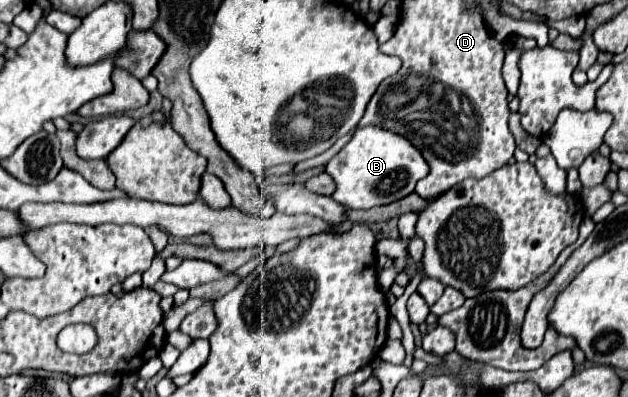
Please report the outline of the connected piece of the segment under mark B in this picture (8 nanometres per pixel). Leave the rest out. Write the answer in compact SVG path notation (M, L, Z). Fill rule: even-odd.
M367 126L357 130L353 138L329 160L325 172L335 180L335 192L331 198L341 202L347 208L375 208L383 204L397 202L415 190L419 178L427 176L427 162L407 142L405 138L389 132L379 130L375 126Z

